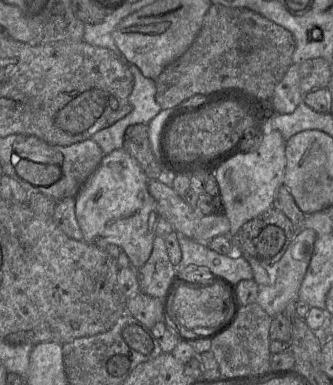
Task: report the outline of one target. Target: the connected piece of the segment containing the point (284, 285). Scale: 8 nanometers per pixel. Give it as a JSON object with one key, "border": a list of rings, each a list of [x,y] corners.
{"border":[[[312,229],[298,230],[284,255],[273,266],[273,284],[259,286],[256,302],[270,317],[283,313],[290,302],[297,301],[316,237]]]}

